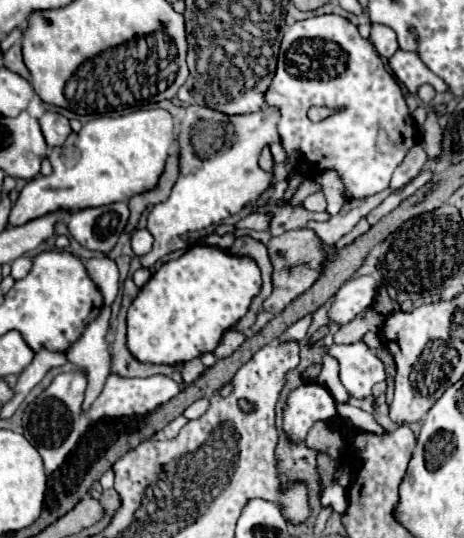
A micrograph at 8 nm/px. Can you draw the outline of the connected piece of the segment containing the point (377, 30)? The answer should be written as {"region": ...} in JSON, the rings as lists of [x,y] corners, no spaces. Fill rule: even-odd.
{"region":[[[372,25],[370,39],[372,39],[374,47],[378,49],[378,53],[380,53],[384,59],[390,59],[390,57],[398,51],[398,39],[396,39],[396,33],[394,33],[390,27],[384,27],[384,25]]]}

